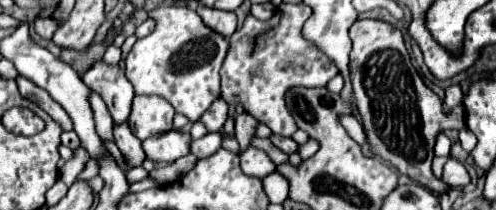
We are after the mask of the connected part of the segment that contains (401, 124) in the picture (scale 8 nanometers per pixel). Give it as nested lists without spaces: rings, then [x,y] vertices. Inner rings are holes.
[[[361,19],[353,23],[353,27],[349,29],[349,37],[353,41],[349,61],[351,83],[371,151],[391,163],[399,173],[411,177],[427,189],[435,193],[447,193],[451,187],[447,187],[431,171],[433,145],[437,133],[465,123],[463,105],[455,107],[451,115],[445,115],[441,111],[443,101],[425,85],[411,65],[403,35],[397,27],[377,19]],[[407,77],[411,77],[412,85],[407,85]],[[415,88],[416,93],[399,93],[399,89]]]

